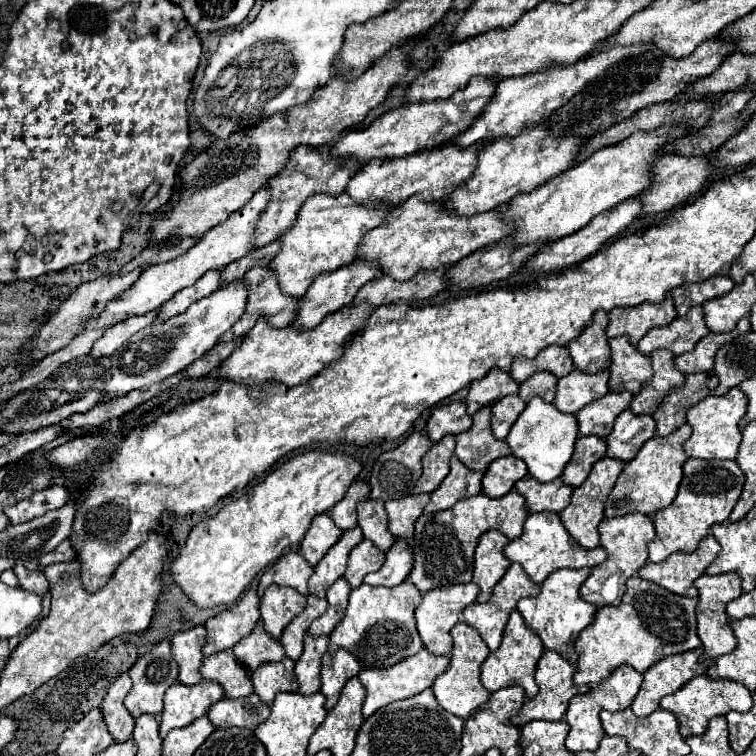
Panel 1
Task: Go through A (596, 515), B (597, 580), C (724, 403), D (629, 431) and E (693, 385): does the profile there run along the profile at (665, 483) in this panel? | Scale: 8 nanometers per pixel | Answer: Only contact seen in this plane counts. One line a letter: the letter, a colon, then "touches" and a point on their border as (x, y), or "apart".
A: touches (611, 490)
B: touches (629, 513)
C: touches (687, 439)
D: touches (640, 449)
E: touches (671, 432)

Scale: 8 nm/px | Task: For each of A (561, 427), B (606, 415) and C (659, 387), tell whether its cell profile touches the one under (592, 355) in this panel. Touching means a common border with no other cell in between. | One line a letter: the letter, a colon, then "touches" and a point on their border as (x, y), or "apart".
A: apart
B: apart
C: apart

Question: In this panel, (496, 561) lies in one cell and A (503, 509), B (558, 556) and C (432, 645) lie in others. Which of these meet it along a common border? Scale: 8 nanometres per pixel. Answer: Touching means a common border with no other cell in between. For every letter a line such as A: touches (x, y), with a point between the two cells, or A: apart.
A: touches (477, 542)
B: touches (505, 554)
C: touches (478, 589)

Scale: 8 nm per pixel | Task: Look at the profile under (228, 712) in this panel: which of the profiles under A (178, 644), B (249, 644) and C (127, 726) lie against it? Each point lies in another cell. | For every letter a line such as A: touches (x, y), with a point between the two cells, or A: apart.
A: apart
B: apart
C: apart

